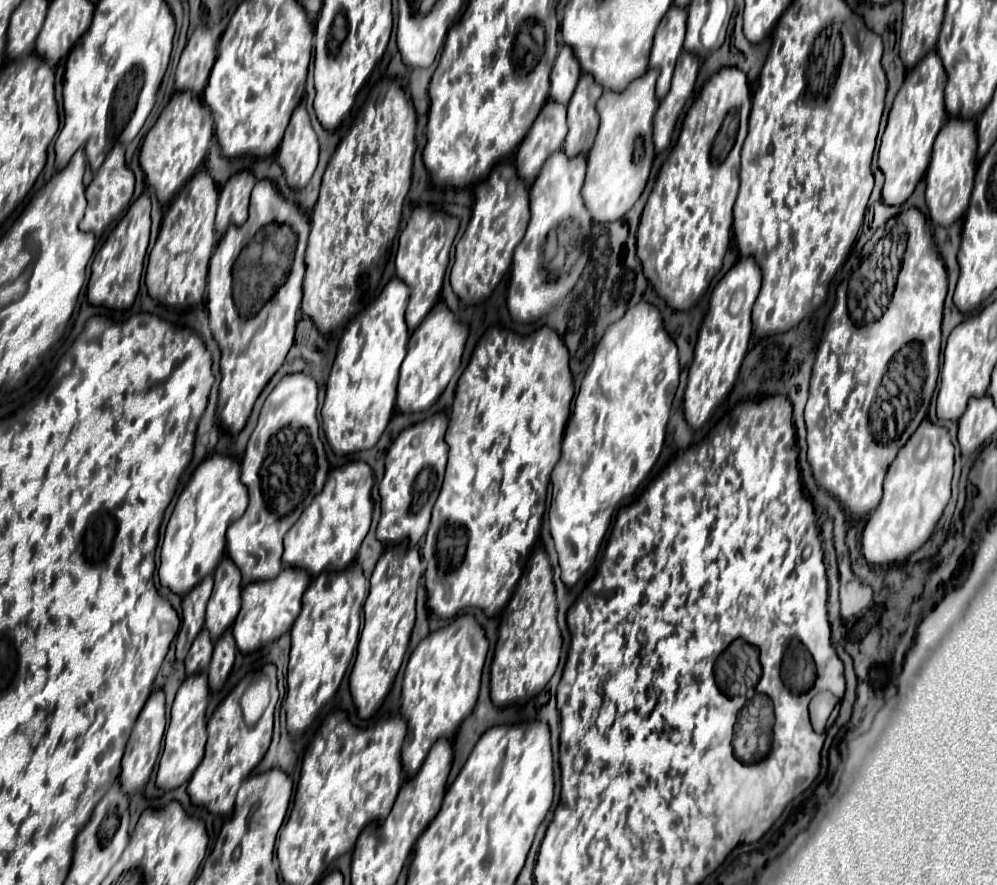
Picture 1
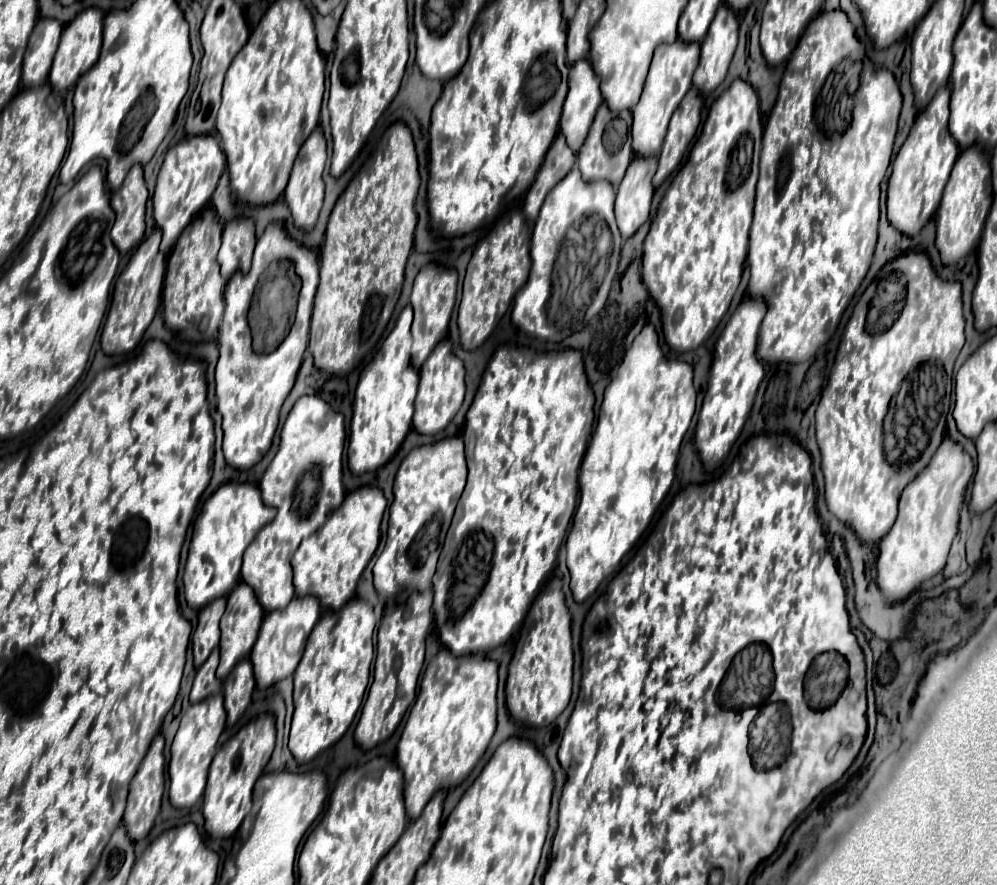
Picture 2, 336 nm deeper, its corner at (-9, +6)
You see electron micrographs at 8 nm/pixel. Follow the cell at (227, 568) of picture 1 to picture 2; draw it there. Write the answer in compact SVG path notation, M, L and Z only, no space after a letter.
M245 582L237 584L235 590L227 596L227 610L221 618L221 664L217 668L217 678L219 680L225 680L229 676L229 672L235 668L235 664L249 656L249 652L251 652L251 648L257 640L263 614L265 612L259 606L253 590Z

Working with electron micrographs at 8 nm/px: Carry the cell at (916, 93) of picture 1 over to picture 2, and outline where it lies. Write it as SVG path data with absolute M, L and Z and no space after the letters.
M943 86L941 92L931 100L929 108L921 112L899 150L897 158L893 160L893 174L889 178L889 190L887 190L887 218L891 226L895 226L905 236L917 236L921 228L933 220L943 188L949 180L951 168L959 156L957 142L947 132L947 120L949 120L949 88Z

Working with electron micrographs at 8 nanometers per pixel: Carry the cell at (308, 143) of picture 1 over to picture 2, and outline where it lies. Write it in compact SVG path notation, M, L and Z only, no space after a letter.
M317 128L309 138L307 142L301 146L301 152L295 160L295 166L293 166L293 172L291 172L291 180L287 184L287 190L285 190L285 202L293 214L293 220L295 220L295 226L305 230L305 232L311 232L317 224L317 218L319 218L319 212L321 212L321 206L323 206L323 168L325 168L325 160L327 160L327 152L325 152L325 138L323 138L323 132L321 128Z

